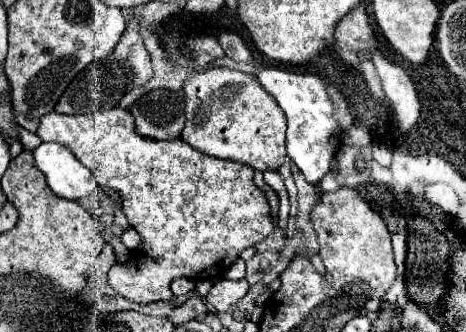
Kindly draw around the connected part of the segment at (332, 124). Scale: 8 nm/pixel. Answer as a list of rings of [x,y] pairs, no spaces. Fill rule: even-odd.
[[[262,69],[256,73],[258,83],[278,101],[288,119],[286,129],[286,153],[302,171],[308,183],[318,183],[334,161],[338,147],[342,143],[344,129],[336,119],[336,107],[326,91],[326,83],[318,75],[294,73],[286,69]]]

